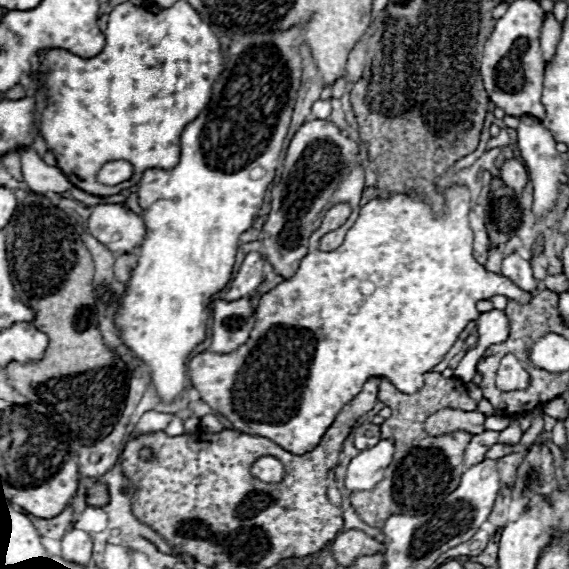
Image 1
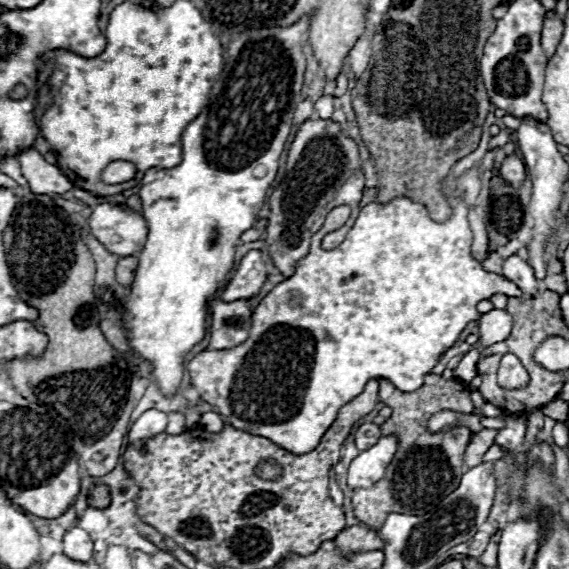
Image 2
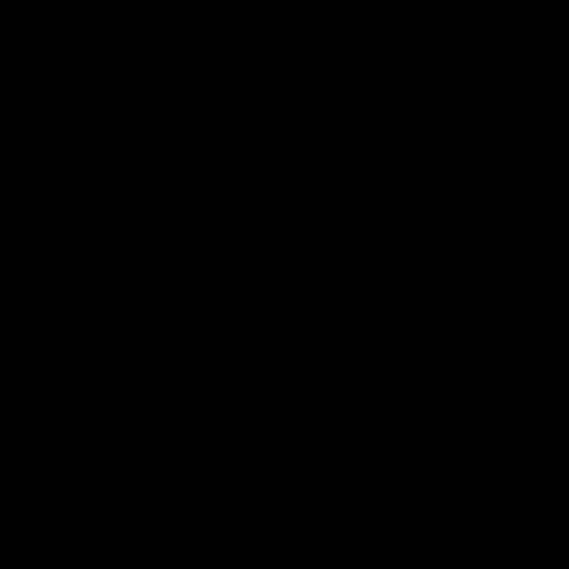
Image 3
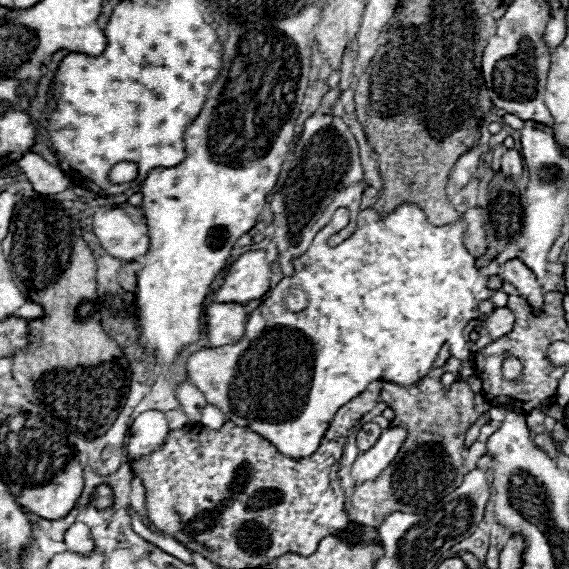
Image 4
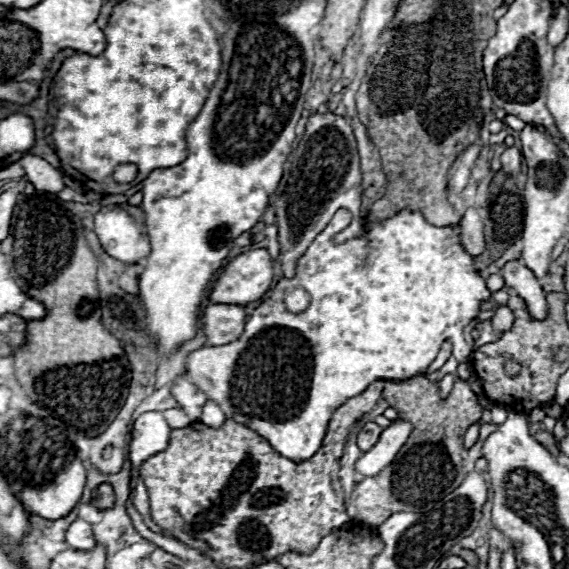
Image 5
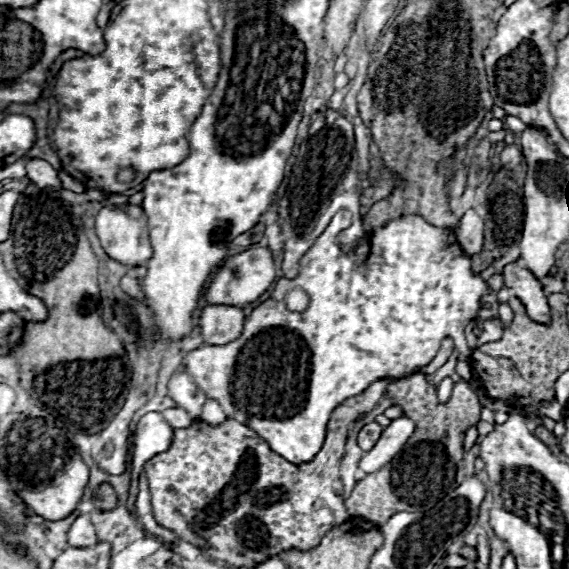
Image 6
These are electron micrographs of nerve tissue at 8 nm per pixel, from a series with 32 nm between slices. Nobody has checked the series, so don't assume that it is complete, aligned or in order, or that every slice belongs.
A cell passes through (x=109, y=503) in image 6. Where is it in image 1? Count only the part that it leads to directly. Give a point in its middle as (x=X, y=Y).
(x=99, y=497)

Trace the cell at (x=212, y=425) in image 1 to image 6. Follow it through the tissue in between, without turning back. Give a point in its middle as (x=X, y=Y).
(x=212, y=413)

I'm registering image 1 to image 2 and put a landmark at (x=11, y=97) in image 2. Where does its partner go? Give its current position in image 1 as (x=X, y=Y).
(x=11, y=97)

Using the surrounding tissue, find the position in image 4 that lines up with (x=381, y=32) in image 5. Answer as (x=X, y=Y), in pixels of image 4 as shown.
(x=381, y=32)

